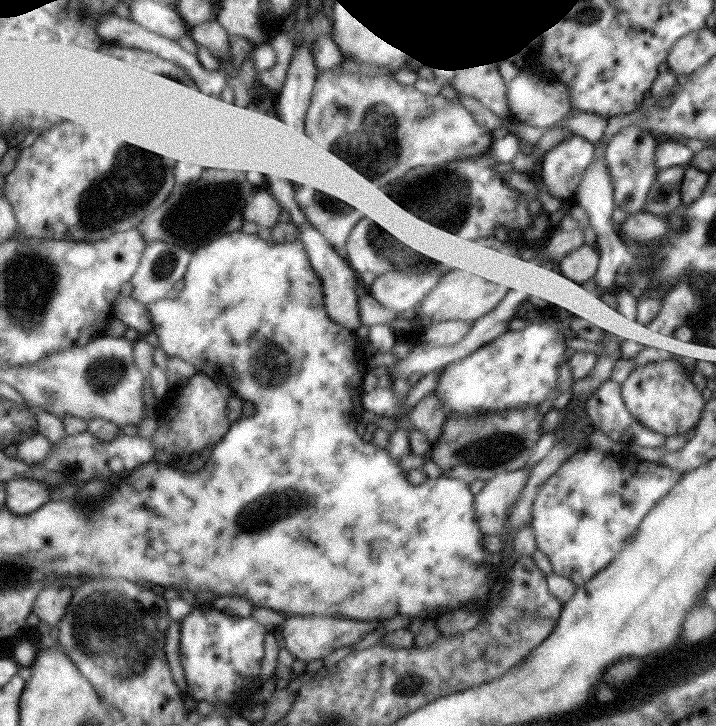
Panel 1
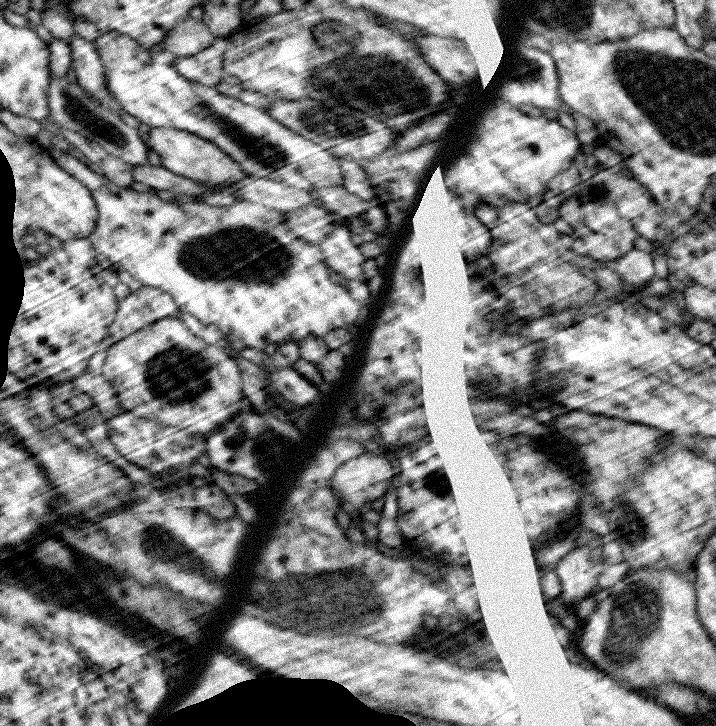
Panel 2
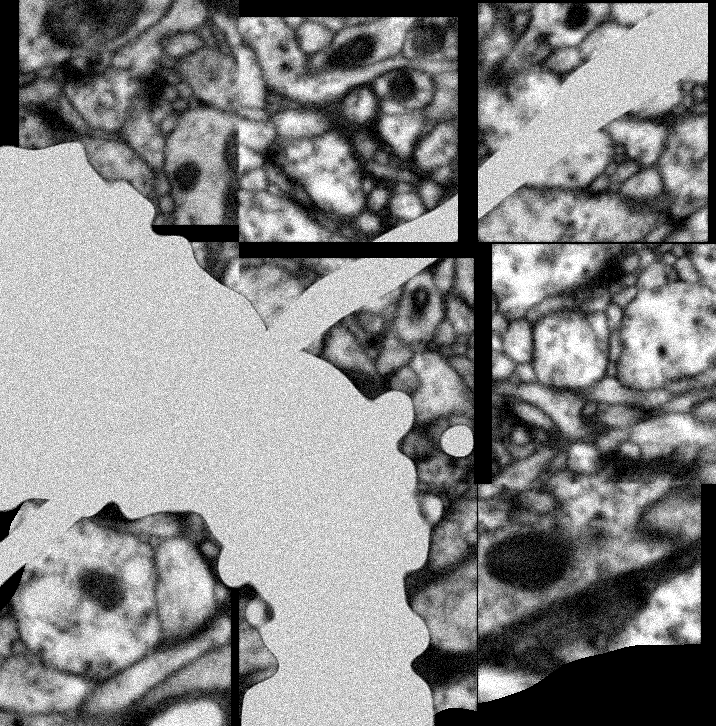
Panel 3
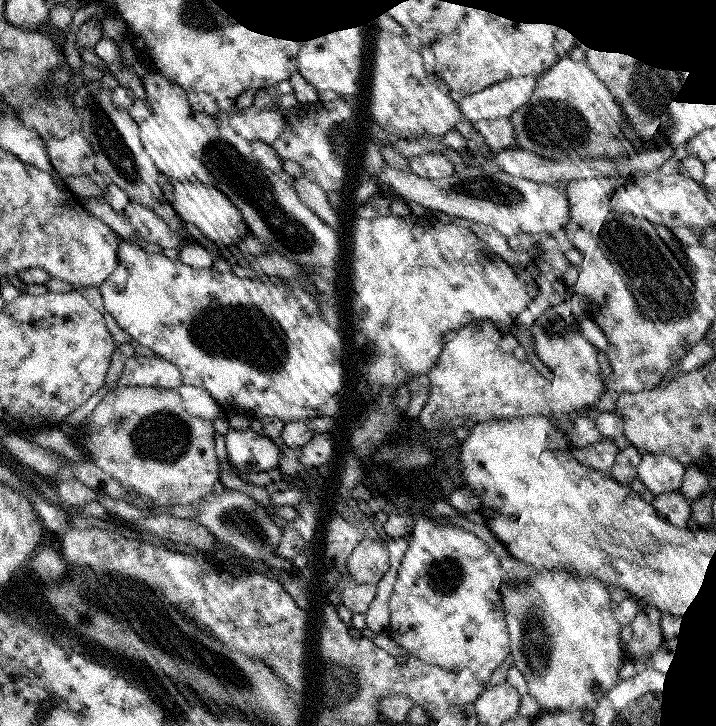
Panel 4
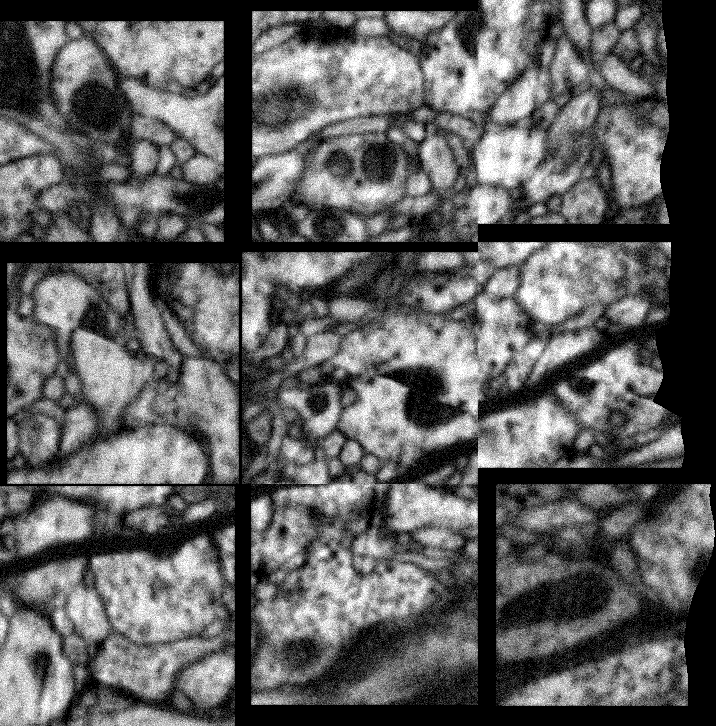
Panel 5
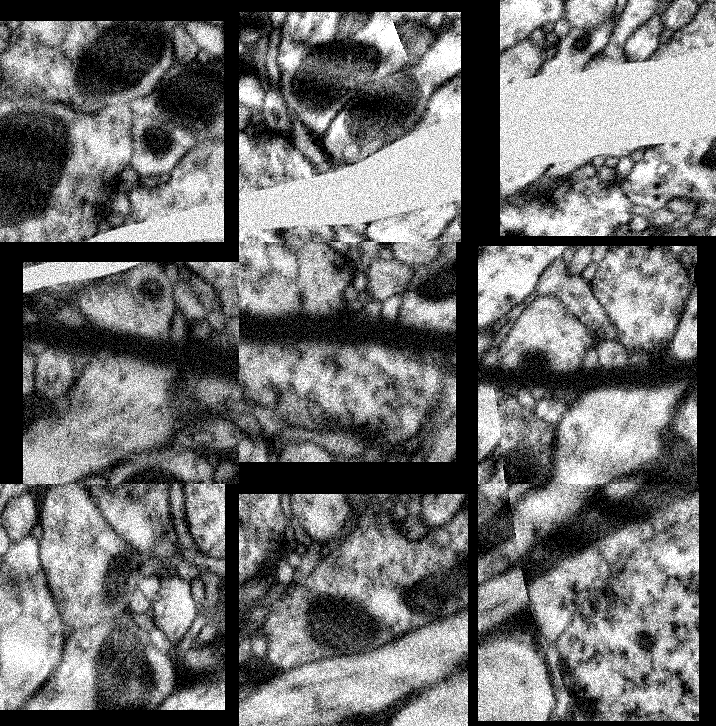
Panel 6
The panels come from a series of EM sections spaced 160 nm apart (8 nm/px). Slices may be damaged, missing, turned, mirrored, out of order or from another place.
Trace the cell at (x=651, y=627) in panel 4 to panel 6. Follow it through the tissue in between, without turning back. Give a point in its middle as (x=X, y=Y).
(x=20, y=517)

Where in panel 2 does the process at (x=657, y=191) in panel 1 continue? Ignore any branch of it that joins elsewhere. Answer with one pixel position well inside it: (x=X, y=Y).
(x=238, y=267)

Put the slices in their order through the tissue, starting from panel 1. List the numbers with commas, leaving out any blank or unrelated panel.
1, 6, 2, 4, 5, 3

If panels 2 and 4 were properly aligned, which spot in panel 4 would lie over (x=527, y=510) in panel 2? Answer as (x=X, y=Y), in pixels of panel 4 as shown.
(x=463, y=622)

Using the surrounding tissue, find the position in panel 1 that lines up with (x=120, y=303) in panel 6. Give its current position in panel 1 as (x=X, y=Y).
(x=80, y=381)

